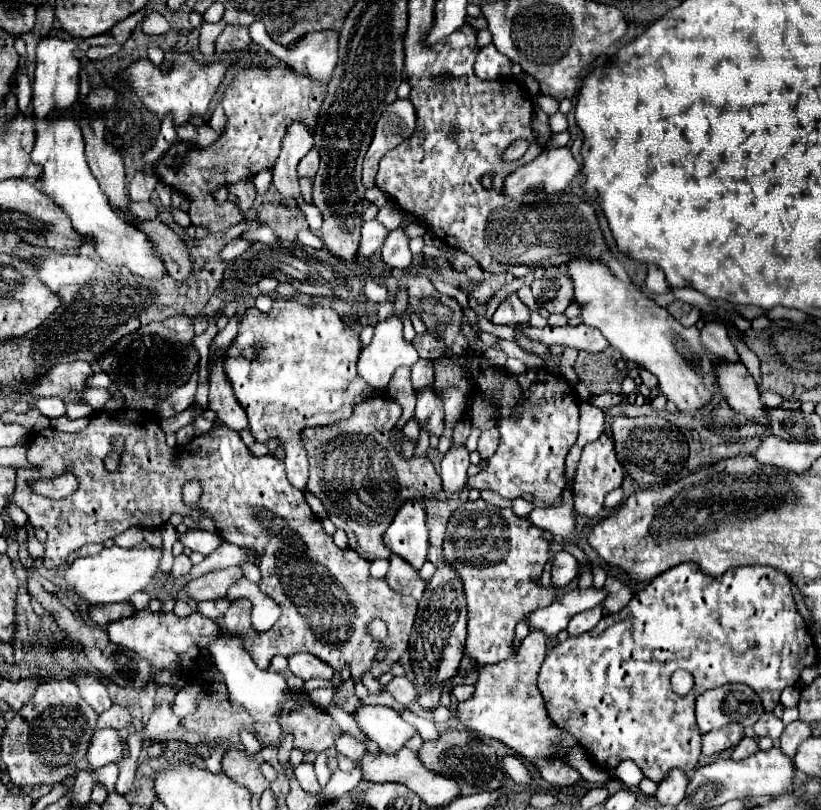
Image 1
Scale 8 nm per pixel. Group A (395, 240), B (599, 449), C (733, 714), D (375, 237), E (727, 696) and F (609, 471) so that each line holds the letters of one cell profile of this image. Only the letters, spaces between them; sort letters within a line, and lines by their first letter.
A
B F
C E
D

